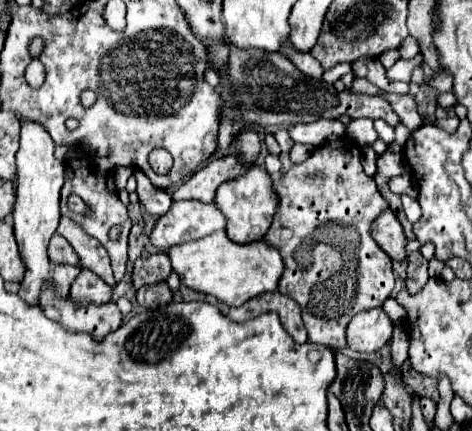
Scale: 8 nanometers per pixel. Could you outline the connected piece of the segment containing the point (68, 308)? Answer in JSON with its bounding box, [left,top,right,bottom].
[40,281,122,341]

